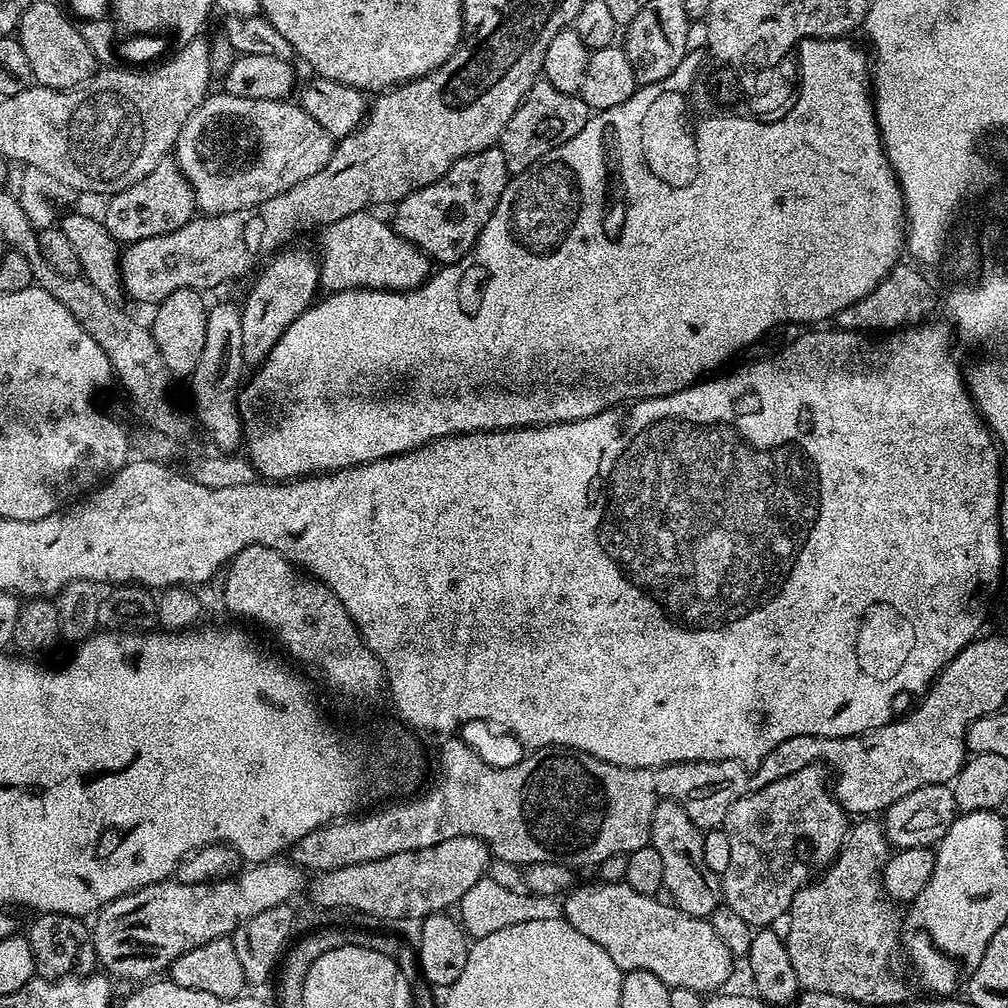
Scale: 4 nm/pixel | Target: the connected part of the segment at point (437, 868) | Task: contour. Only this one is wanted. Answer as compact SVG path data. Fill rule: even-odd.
M473 836L446 838L438 846L426 846L426 850L406 850L402 854L390 854L390 858L378 858L370 862L358 862L354 866L342 866L311 877L312 900L320 908L349 908L352 912L365 912L380 920L413 920L419 922L425 916L435 916L449 911L448 907L459 905L461 898L489 871L488 847Z

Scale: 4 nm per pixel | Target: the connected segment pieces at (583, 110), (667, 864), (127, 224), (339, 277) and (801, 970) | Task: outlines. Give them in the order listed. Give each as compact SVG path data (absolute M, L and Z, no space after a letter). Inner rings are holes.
M537 79L518 110L514 110L514 118L506 122L506 130L498 141L509 173L524 172L534 162L550 154L550 150L562 146L562 142L570 142L570 138L574 138L574 134L586 126L589 115L590 109L579 94L566 94L549 80Z
M657 800L648 834L650 847L658 850L662 858L664 887L673 894L676 907L691 916L711 917L712 911L722 904L722 880L706 866L706 858L702 858L704 832L701 828L676 800Z
M166 158L150 170L134 186L117 192L107 201L102 215L104 228L118 242L131 242L142 238L154 238L158 234L170 234L179 227L186 226L197 215L196 199L188 179L182 175L175 159Z
M365 210L342 217L323 229L318 263L321 289L329 293L348 288L386 288L390 292L409 292L430 275L429 257L397 234L375 211Z
M860 818L848 829L848 837L840 847L835 860L823 869L820 877L809 879L794 894L787 912L791 917L790 934L786 939L790 966L798 978L801 989L810 992L838 994L865 1006L872 1004L900 1004L910 993L904 980L892 969L896 951L900 948L900 912L897 901L884 891L882 873L890 855L890 845L884 825L876 818Z

